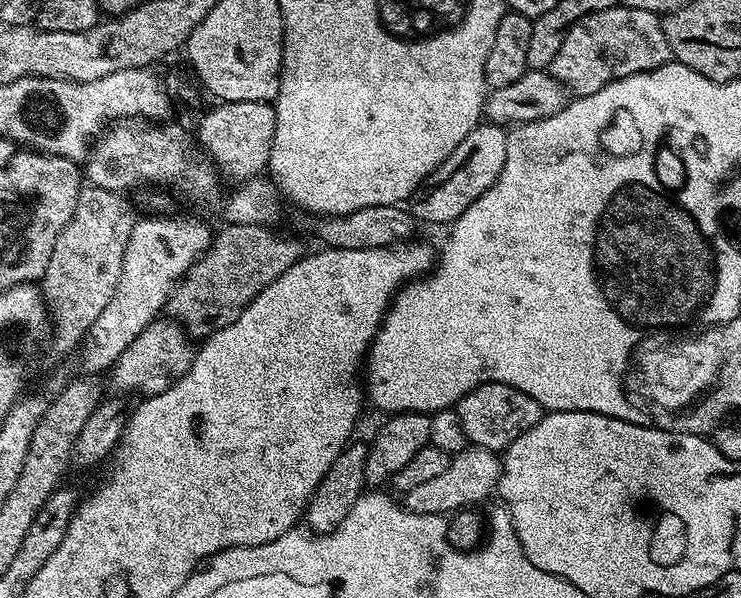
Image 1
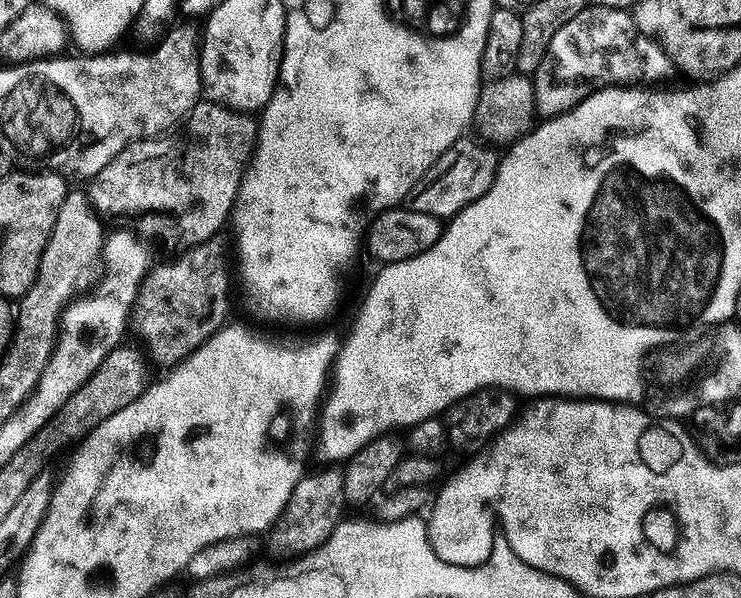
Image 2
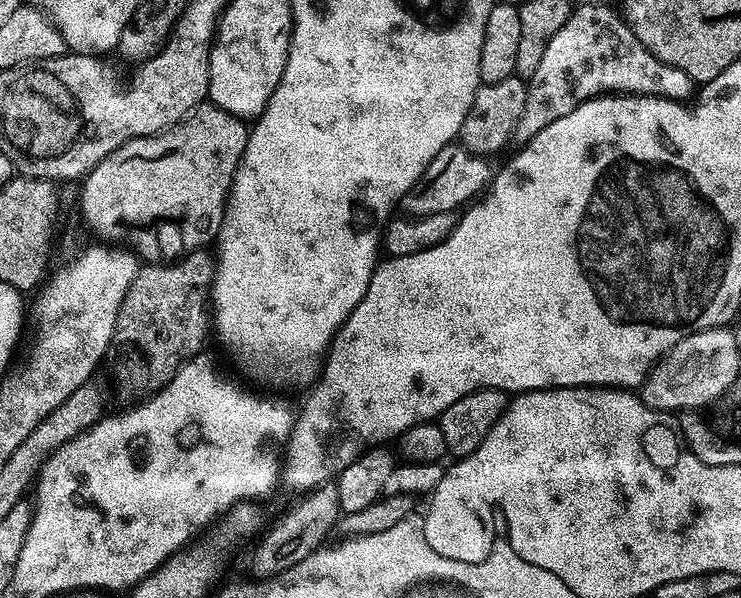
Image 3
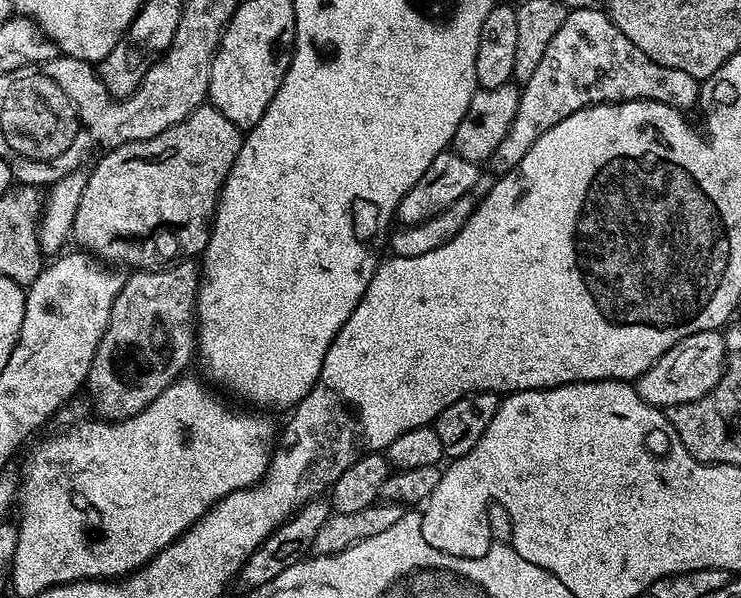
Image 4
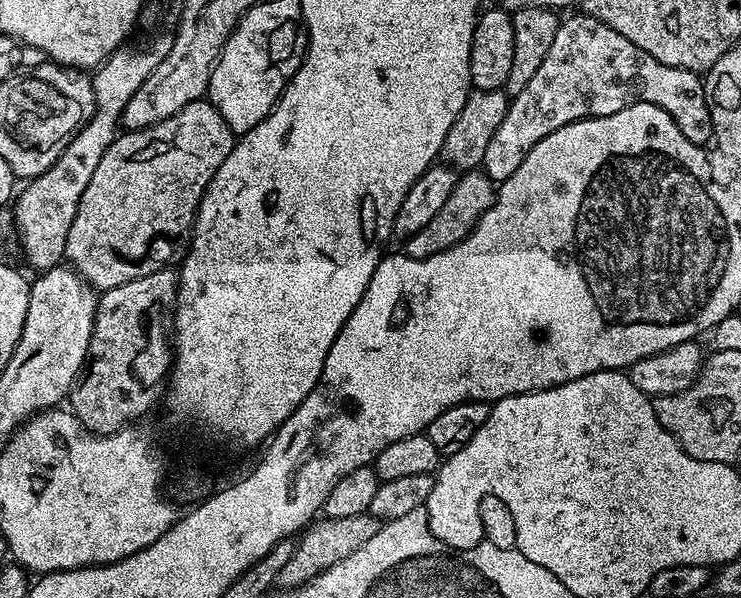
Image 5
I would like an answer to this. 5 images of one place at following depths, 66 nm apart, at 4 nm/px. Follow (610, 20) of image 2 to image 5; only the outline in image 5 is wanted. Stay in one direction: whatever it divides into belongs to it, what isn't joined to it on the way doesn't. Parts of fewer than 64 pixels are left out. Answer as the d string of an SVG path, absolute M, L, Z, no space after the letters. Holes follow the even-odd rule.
M583 14L572 15L576 16L570 17L569 20L561 19L558 34L554 34L554 42L550 42L550 51L546 53L546 58L542 58L542 66L538 66L534 78L526 82L524 89L517 96L511 97L506 118L502 118L498 130L494 130L494 136L487 143L482 171L489 180L503 182L510 178L510 174L514 174L514 170L522 166L532 147L542 138L557 132L559 128L565 128L576 120L609 116L637 102L652 104L656 108L666 110L668 117L690 142L704 146L713 139L710 106L704 93L703 79L697 73L668 66L658 62L658 58L650 58L650 54L646 54L646 50L638 50L638 46L634 46L630 38L622 38L618 30L610 30L610 26L594 18Z

